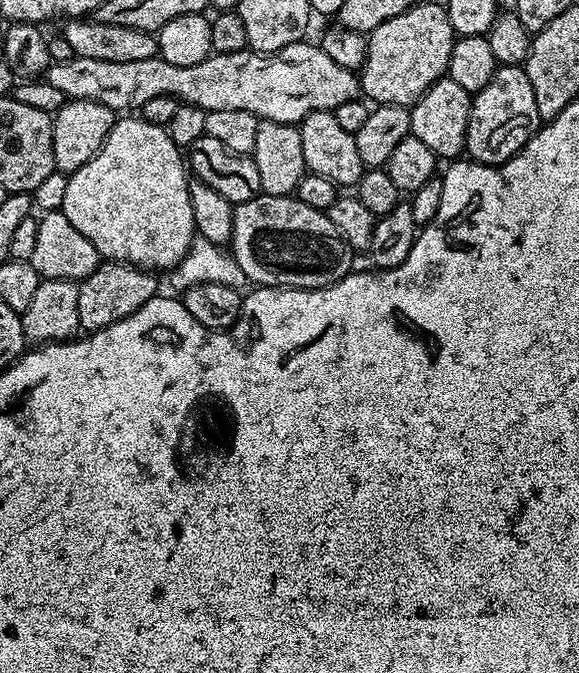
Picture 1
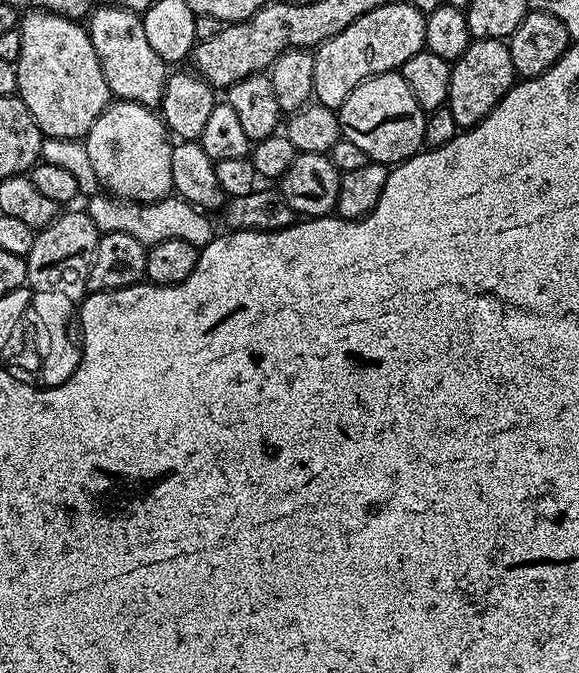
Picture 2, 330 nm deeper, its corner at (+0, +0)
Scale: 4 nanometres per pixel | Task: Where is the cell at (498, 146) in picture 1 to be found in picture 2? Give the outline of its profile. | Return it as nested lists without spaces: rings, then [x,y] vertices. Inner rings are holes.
[[[473,40],[468,48],[452,64],[450,94],[447,107],[454,114],[457,129],[473,128],[482,118],[502,102],[504,95],[517,83],[514,62],[510,58],[507,43],[502,40]]]

